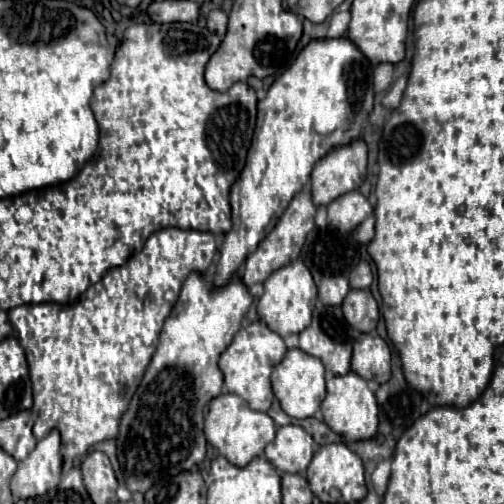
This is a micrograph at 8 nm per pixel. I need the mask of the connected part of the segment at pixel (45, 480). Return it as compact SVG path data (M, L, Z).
M51 430L37 442L35 450L19 462L19 468L11 478L11 492L15 498L41 496L59 484L63 464L59 448L59 430Z

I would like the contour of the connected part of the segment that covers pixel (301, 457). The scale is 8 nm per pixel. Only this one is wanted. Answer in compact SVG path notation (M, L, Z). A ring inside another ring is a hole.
M287 424L277 430L277 436L267 444L265 454L277 472L303 474L313 458L313 438L305 428Z

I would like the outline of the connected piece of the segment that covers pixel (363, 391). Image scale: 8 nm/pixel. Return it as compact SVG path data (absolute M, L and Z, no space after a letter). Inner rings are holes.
M349 372L345 376L329 376L327 380L327 394L321 402L321 412L325 424L337 432L345 442L357 442L357 440L369 440L377 432L377 402L375 394L369 390L368 382L355 372Z

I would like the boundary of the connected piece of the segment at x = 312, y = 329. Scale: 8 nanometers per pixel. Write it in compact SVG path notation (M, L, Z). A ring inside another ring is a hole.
M317 302L313 322L299 334L299 348L311 356L317 356L325 370L345 374L351 366L351 346L353 330L345 322L341 306L325 308Z

